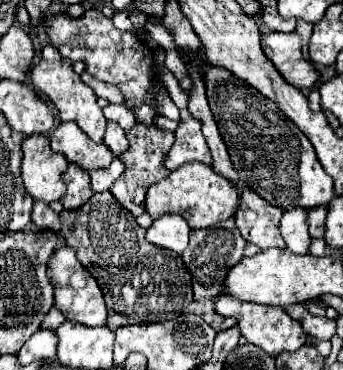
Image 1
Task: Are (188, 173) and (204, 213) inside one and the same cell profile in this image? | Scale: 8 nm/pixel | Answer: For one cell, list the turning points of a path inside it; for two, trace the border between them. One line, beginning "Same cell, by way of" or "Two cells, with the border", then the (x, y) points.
Same cell, by way of (201, 191)

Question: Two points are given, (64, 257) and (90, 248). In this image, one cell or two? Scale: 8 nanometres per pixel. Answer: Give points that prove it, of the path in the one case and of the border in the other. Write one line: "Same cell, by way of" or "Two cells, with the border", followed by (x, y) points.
Two cells, with the border (66, 245), (76, 250), (77, 260), (81, 262), (86, 271), (89, 271), (89, 274), (99, 283), (107, 305), (108, 316), (106, 325)

